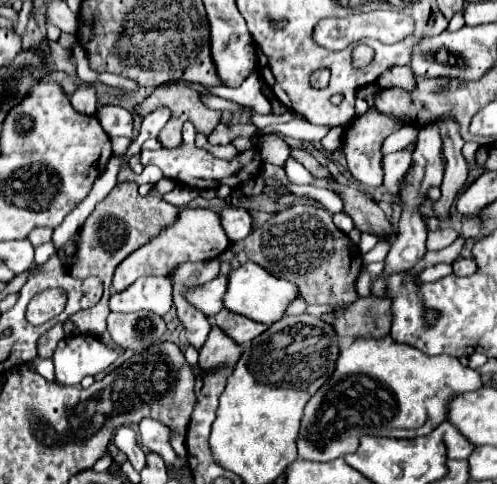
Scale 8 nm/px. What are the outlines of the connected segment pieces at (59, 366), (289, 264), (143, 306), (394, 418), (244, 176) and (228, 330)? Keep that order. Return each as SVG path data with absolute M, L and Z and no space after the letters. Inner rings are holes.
M73 334L57 344L53 354L55 362L55 382L73 386L85 376L95 376L111 362L117 360L117 352L105 348L99 338L87 334Z
M289 206L239 242L239 250L245 250L249 260L275 278L297 284L307 304L345 306L357 298L355 280L363 268L359 250L349 236L333 224L333 216L321 206Z
M137 278L123 292L115 292L109 300L111 312L149 310L159 316L167 314L173 304L173 282L169 278Z
M359 336L347 348L341 348L335 372L331 378L311 396L303 410L301 430L297 438L299 458L311 462L331 462L339 456L351 454L359 448L361 436L383 438L417 438L435 430L447 416L447 400L457 392L469 392L481 388L481 376L463 366L453 356L423 356L417 348L397 344L391 336L365 338Z
M185 122L183 124L183 142L181 142L181 146L177 146L177 148L159 148L159 150L143 150L141 152L141 164L145 164L145 166L155 164L155 166L161 168L165 178L171 178L171 180L175 180L179 184L185 184L185 186L191 186L193 180L205 180L205 182L223 182L223 180L227 180L227 184L231 188L235 188L235 186L247 182L247 180L251 180L251 176L261 172L263 158L261 158L257 148L249 148L245 152L239 152L233 160L219 160L211 152L199 150L196 147L196 134L197 131L193 128L193 124Z
M225 308L213 316L215 324L229 336L233 338L239 346L251 342L255 336L267 330L265 324L259 324L255 320L247 320L245 316L235 316L235 312L227 312Z

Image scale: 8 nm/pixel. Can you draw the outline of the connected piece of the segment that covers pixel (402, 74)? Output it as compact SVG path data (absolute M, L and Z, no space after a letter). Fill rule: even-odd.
M391 66L377 78L377 84L381 84L383 88L389 88L389 86L411 88L415 86L415 78L411 76L411 70L407 66Z

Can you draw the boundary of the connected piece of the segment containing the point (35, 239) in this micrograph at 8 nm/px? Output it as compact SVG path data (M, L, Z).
M35 228L28 235L28 239L32 243L32 245L36 248L46 242L51 241L52 234L49 232L53 232L52 229L49 228Z

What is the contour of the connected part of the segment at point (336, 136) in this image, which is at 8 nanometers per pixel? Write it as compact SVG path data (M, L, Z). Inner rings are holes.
M333 128L323 140L321 140L321 144L323 144L323 148L325 150L333 150L333 152L341 152L343 150L343 142L341 142L341 128Z

